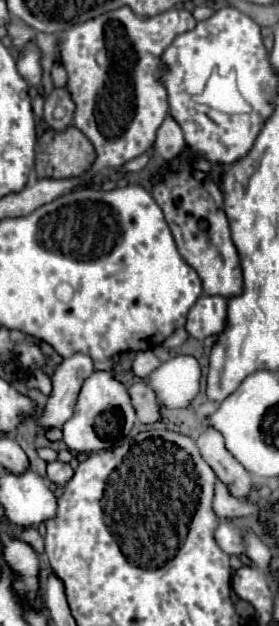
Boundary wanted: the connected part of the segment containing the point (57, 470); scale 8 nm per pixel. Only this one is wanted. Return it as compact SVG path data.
M53 461L53 463L49 463L47 465L47 477L55 483L55 485L59 485L59 487L65 487L67 483L69 483L69 479L73 477L73 469L71 469L71 465L67 465L67 463L59 463L59 461Z

